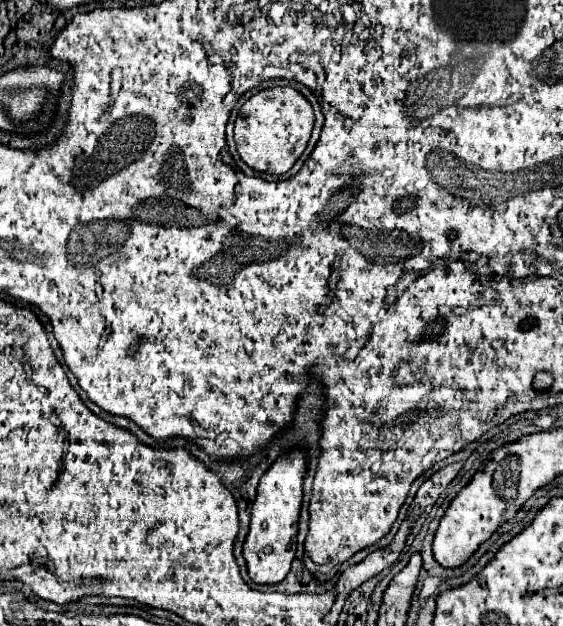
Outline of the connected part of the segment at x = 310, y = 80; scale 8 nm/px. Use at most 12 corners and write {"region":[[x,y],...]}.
{"region":[[301,68],[301,76],[295,80],[313,92],[317,78],[312,70]]}

